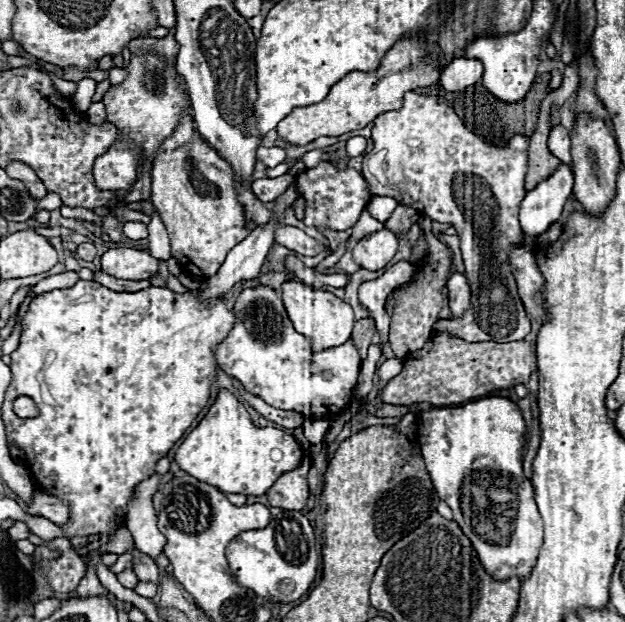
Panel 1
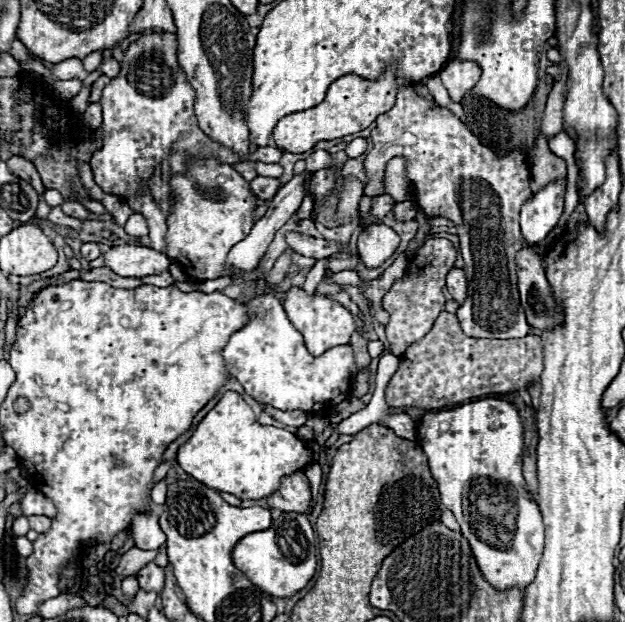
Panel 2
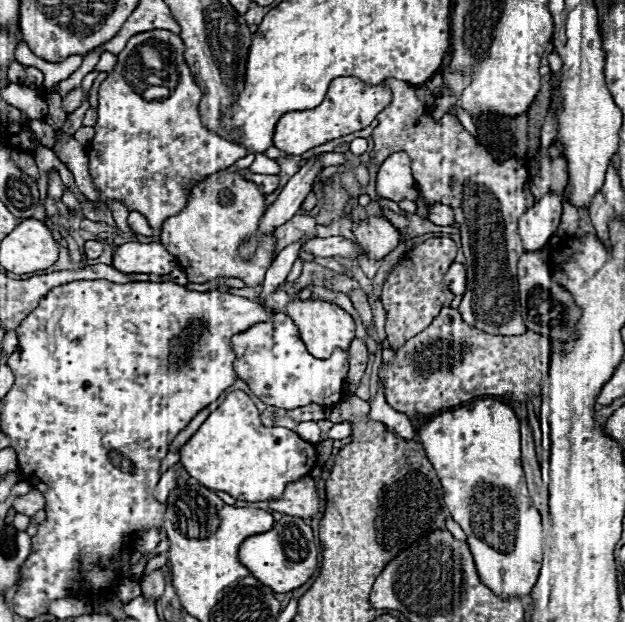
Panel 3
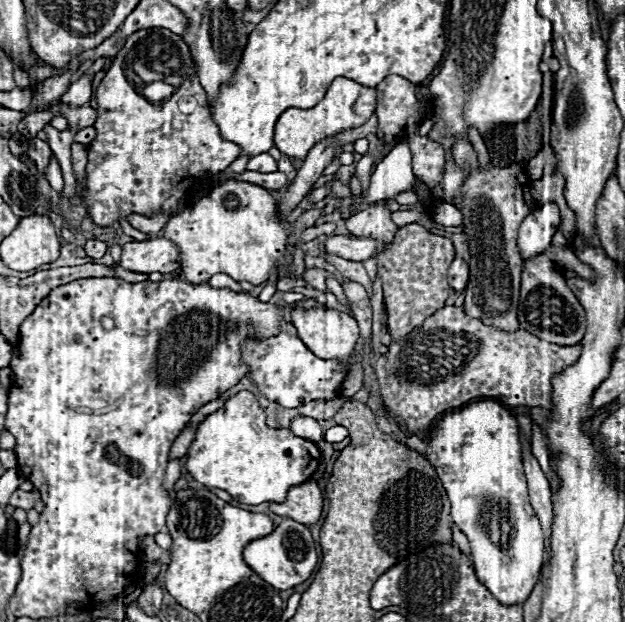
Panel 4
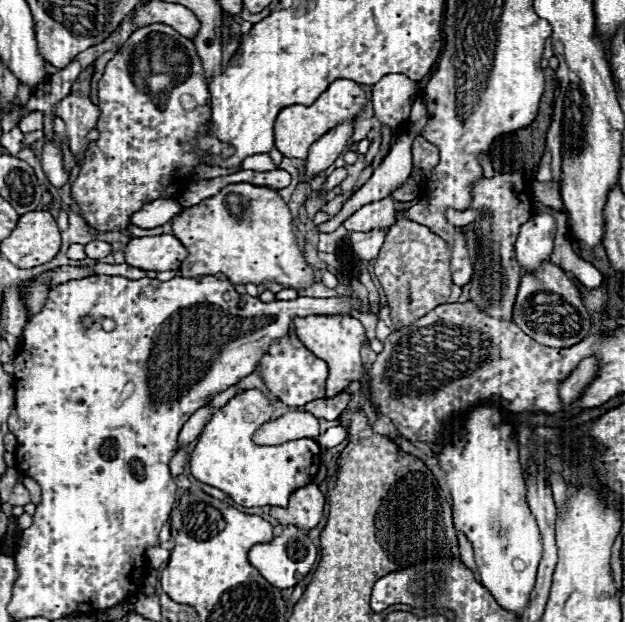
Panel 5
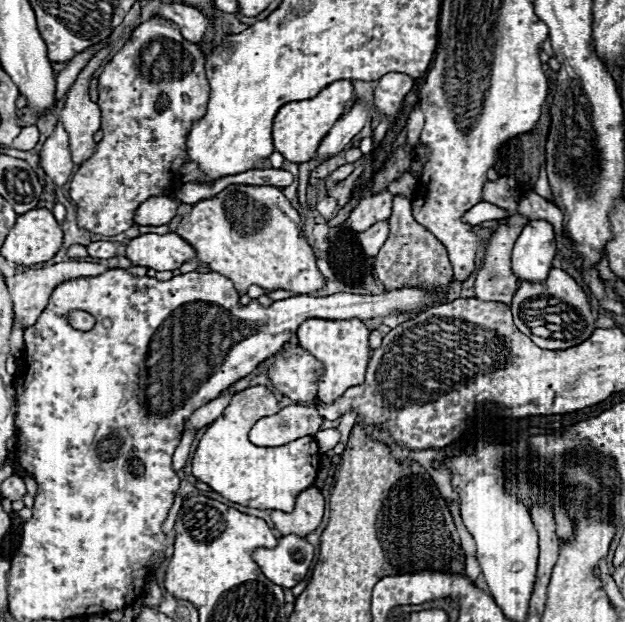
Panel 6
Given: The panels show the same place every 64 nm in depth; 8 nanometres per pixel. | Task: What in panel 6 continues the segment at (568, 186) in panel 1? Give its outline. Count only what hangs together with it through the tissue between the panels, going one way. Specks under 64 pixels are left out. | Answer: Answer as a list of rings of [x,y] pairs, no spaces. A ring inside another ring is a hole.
[[[530,220],[518,236],[512,252],[512,268],[518,280],[542,282],[556,256],[554,230],[546,220]]]

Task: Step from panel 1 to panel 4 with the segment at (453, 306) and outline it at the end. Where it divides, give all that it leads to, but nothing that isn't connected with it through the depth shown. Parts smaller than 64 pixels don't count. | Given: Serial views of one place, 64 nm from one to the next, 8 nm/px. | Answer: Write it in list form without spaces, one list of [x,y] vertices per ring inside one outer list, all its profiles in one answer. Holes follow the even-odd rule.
[[[456,258],[448,268],[448,284],[456,292],[464,292],[466,282],[468,282],[468,264],[462,258]]]

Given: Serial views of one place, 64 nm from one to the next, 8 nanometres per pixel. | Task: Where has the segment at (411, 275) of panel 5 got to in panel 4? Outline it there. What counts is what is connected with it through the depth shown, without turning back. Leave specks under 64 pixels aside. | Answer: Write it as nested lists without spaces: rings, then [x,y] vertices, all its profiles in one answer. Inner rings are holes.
[[[408,224],[398,228],[394,242],[376,258],[388,312],[388,332],[392,340],[400,340],[444,306],[450,292],[446,272],[454,260],[454,244],[450,238],[434,236],[418,224]]]

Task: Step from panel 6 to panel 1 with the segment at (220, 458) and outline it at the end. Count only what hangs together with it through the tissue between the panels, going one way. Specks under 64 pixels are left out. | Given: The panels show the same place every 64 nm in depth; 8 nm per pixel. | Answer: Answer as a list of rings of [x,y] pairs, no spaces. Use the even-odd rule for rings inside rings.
[[[224,388],[218,390],[216,402],[210,406],[208,414],[186,436],[174,454],[174,462],[200,482],[208,482],[224,494],[248,496],[266,494],[276,478],[296,468],[300,460],[302,448],[294,436],[278,428],[256,428],[242,402]]]

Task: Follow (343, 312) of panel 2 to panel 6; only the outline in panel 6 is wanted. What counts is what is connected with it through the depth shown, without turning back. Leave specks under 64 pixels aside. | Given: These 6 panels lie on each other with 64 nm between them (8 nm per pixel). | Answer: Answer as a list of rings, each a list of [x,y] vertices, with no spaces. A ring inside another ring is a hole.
[[[308,318],[298,328],[298,340],[304,350],[308,350],[316,360],[324,364],[324,376],[318,382],[318,402],[334,402],[344,390],[364,382],[364,372],[368,366],[368,328],[360,320],[340,320],[328,322],[320,318]]]

